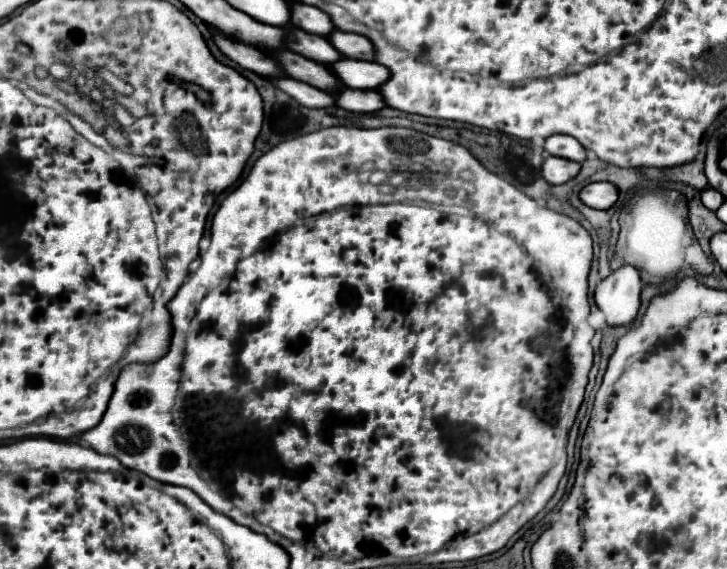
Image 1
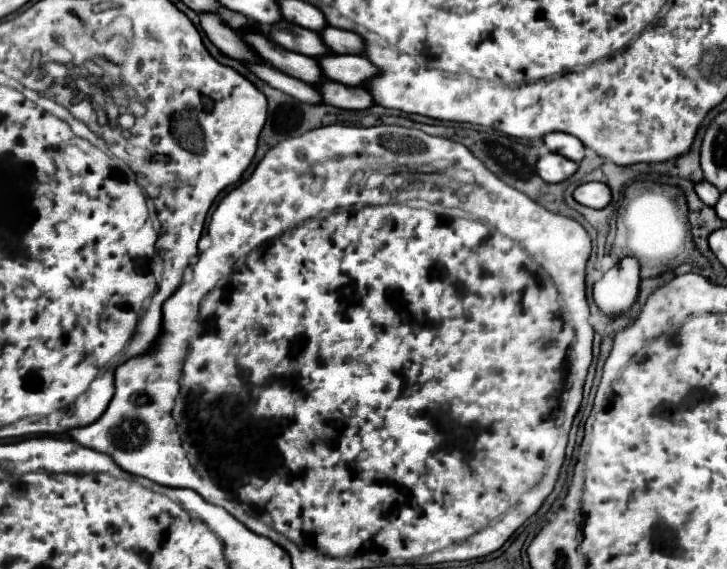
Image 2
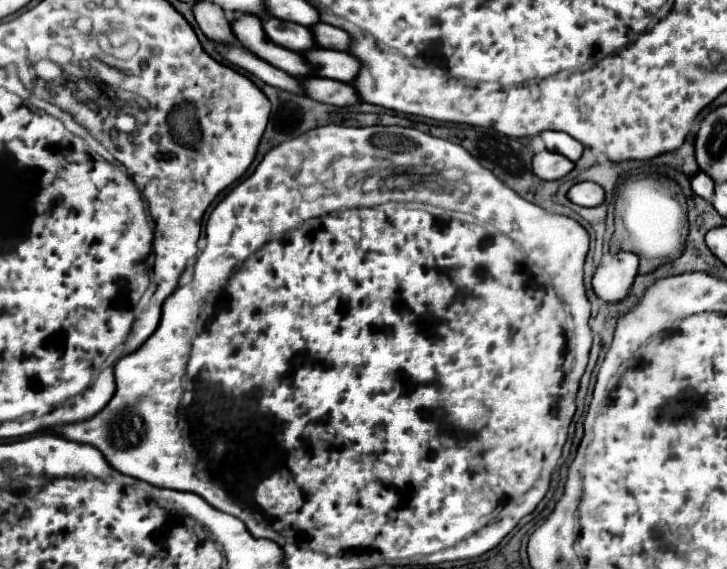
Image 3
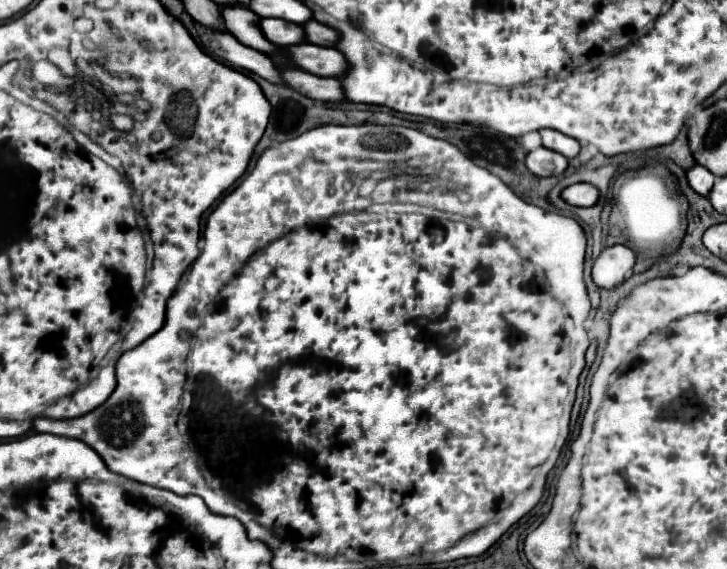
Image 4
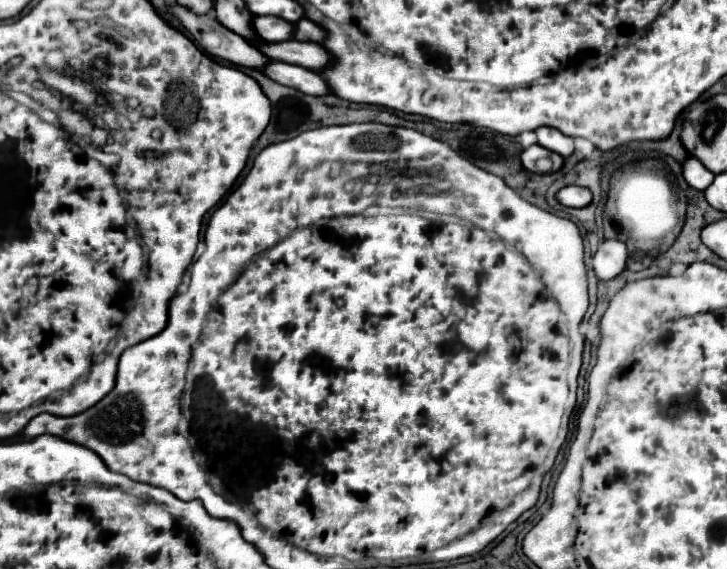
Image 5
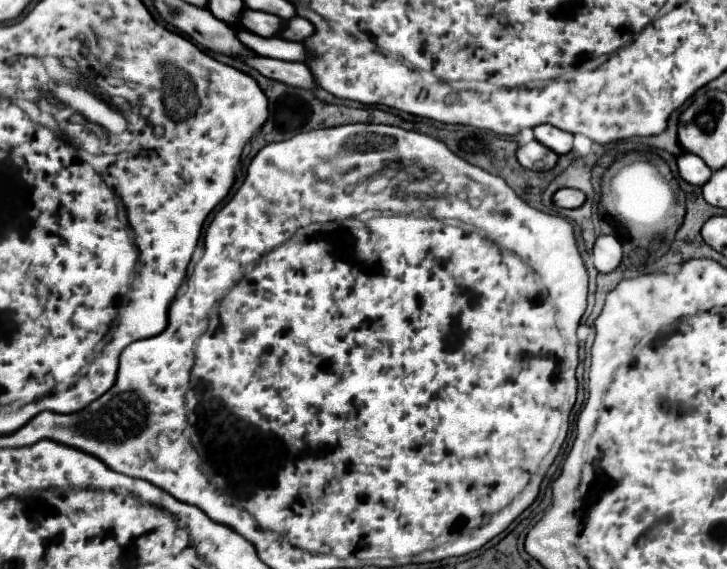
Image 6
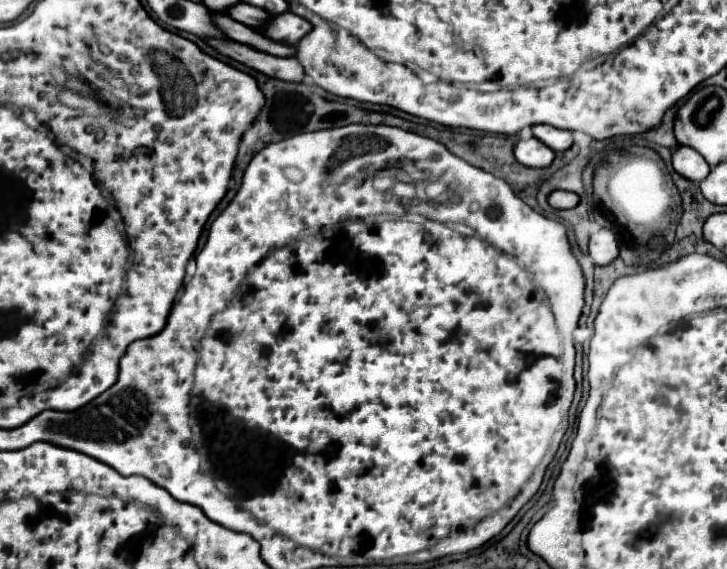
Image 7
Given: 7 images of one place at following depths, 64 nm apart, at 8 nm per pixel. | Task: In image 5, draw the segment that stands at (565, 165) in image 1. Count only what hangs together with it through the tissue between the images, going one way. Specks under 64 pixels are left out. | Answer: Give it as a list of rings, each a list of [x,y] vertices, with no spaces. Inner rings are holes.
[[[534,144],[526,150],[522,150],[520,154],[520,160],[522,160],[522,166],[530,172],[536,172],[536,174],[548,174],[548,172],[558,172],[564,164],[564,158],[540,144]]]

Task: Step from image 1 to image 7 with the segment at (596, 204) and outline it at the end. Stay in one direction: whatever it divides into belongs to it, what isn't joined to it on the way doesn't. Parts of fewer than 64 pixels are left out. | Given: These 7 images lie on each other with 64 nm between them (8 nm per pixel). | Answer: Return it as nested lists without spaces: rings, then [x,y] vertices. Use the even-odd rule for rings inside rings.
[[[556,190],[548,196],[548,204],[552,208],[558,210],[566,210],[566,208],[574,208],[578,204],[578,196],[574,192],[566,192],[566,190]]]

